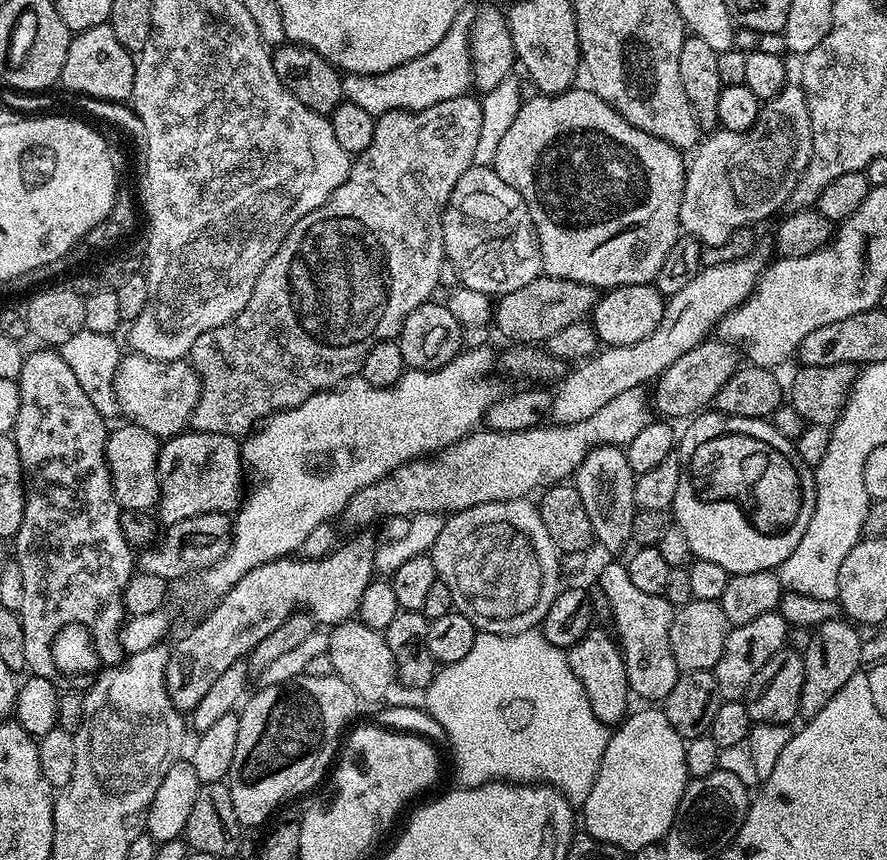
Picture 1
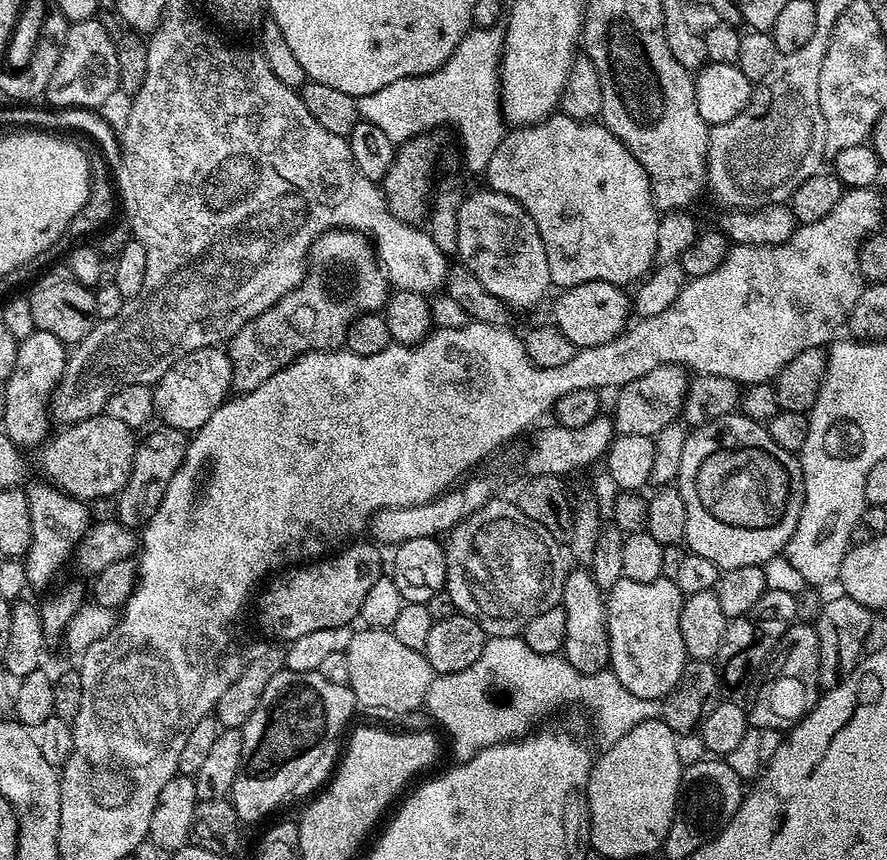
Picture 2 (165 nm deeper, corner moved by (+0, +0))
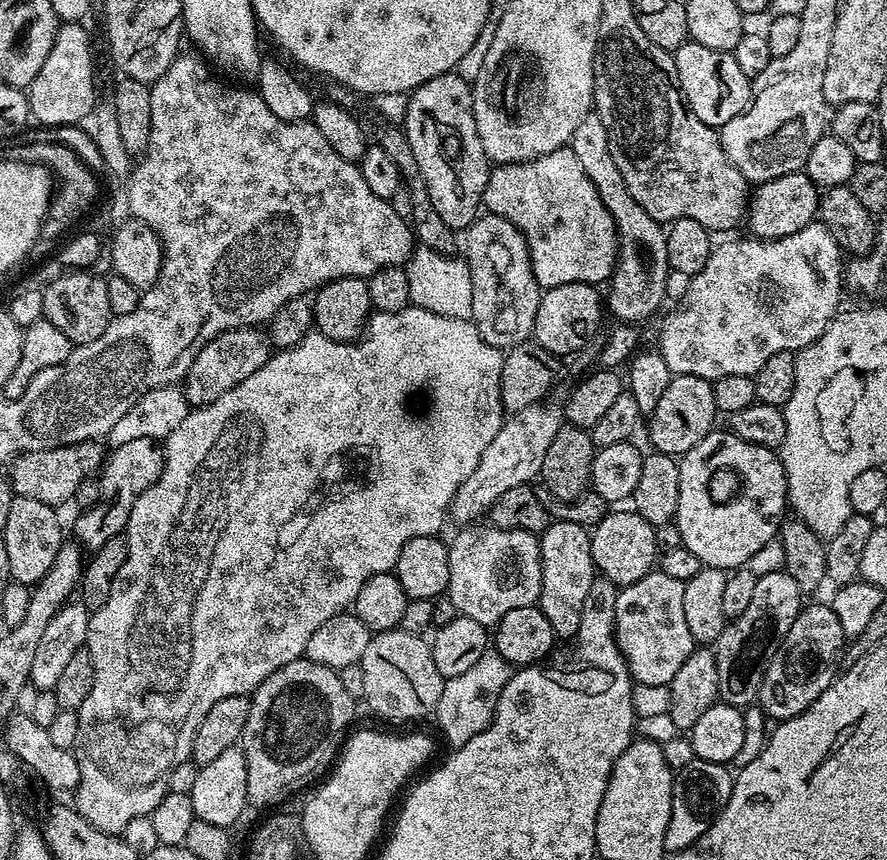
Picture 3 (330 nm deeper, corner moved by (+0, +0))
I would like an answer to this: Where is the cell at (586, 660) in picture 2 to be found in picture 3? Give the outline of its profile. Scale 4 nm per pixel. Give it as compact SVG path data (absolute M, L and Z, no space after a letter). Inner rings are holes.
M553 519L539 533L540 557L542 558L542 590L538 606L550 622L558 638L576 635L585 611L584 603L593 595L592 583L598 580L596 563L592 557L592 537L589 529L578 522Z

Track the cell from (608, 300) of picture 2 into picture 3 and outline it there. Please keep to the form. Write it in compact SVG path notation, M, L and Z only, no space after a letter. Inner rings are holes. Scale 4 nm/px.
M567 284L547 289L538 302L538 314L534 314L532 336L535 343L561 358L571 357L588 345L601 331L602 296L596 292L599 291L590 284Z

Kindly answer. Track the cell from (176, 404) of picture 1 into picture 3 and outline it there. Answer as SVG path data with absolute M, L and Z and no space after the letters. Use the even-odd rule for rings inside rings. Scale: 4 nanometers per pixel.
M256 326L235 328L206 342L206 346L198 350L187 376L182 381L182 391L188 397L189 405L203 406L222 398L226 390L238 386L238 382L257 372L268 361L269 355L269 337Z

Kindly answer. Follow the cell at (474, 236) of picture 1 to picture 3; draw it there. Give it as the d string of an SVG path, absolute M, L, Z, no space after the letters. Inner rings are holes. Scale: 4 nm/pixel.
M481 214L463 233L462 252L463 248L472 283L470 319L478 334L490 346L501 350L525 343L532 336L534 314L538 314L542 295L540 283L534 278L526 238L506 218Z

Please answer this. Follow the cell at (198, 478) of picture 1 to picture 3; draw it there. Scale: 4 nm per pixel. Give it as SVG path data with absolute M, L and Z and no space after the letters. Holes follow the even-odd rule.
M134 438L130 442L122 442L122 446L112 448L107 453L99 473L100 482L100 501L92 508L85 508L79 513L80 517L76 520L76 536L81 549L94 550L98 546L103 546L105 542L110 542L110 538L121 535L128 527L128 519L132 513L134 502L150 485L158 479L164 472L164 449L157 441L150 438Z

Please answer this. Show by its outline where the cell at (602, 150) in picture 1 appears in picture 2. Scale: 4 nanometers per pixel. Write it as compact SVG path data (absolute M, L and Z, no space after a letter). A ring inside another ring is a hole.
M553 114L536 124L513 127L491 155L486 178L491 191L514 198L534 218L534 226L538 226L538 234L546 246L550 278L557 289L595 280L632 286L653 267L661 209L652 198L646 170L642 170L630 150L603 123Z

